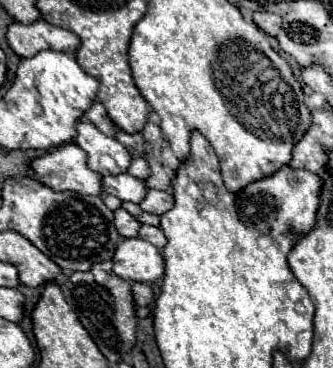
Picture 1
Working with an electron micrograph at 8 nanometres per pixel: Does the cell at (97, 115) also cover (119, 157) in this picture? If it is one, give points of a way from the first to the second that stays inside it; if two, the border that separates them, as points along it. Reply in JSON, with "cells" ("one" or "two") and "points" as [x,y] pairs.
{"cells":"two","points":[[81,120],[91,121],[100,131],[102,131],[102,133],[104,133],[104,135],[108,135],[108,137],[115,137]]}

